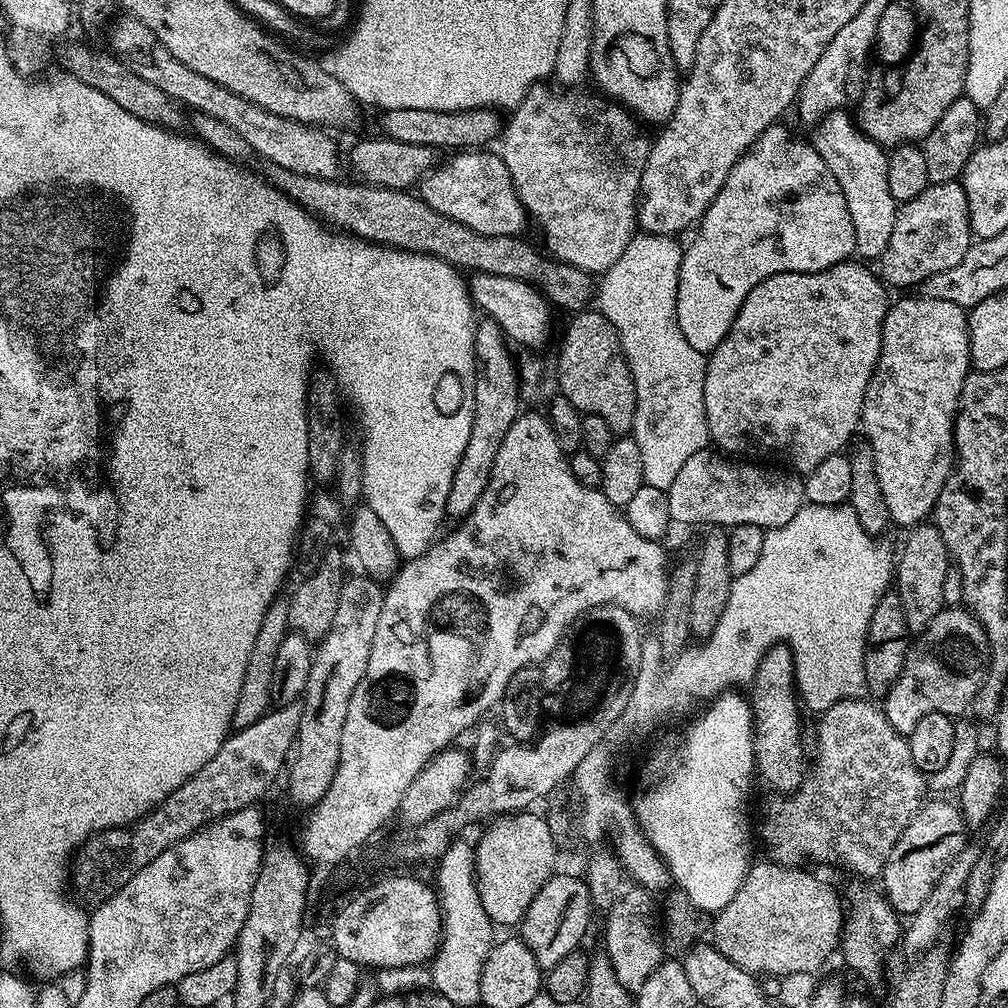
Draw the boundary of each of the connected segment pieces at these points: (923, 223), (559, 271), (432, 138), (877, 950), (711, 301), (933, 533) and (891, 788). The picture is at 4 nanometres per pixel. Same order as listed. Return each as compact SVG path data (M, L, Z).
M951 180L929 184L926 190L922 190L922 194L918 194L918 198L899 205L894 234L890 234L890 242L880 256L878 272L885 285L893 289L912 290L923 280L930 278L930 274L958 266L958 262L966 258L973 243L974 233L963 183Z
M268 164L266 170L268 170L268 172L266 171L266 179L271 187L274 187L279 190L279 192L284 193L285 196L289 196L290 199L292 199L292 201L295 202L298 206L302 206L306 211L312 213L312 215L315 216L317 220L349 236L356 236L360 240L366 240L374 244L383 244L385 248L398 248L401 252L424 252L428 256L437 256L439 260L446 260L449 264L456 265L457 269L460 270L465 270L464 268L472 268L471 271L473 273L486 272L488 274L494 274L495 276L505 276L506 278L514 278L515 280L525 280L527 284L534 284L539 286L542 289L544 295L547 296L549 304L555 306L557 309L559 309L559 311L561 308L562 311L568 312L567 314L583 312L589 307L589 305L591 305L588 304L591 302L591 300L593 303L594 280L593 277L589 275L589 273L582 271L580 268L570 266L569 264L563 264L562 261L555 258L547 258L548 260L543 260L543 258L540 257L538 253L536 253L535 246L532 244L527 244L527 242L524 241L524 238L521 238L520 236L483 236L482 234L478 234L474 230L470 230L458 222L454 222L450 218L446 218L442 214L438 214L433 210L433 208L430 207L429 204L427 204L426 201L420 199L419 195L413 194L411 191L401 190L399 188L378 188L375 184L366 184L363 182L355 182L356 184L343 184L343 179L340 178L334 180L319 180L318 178L307 176L306 174L294 174L290 170L286 170L277 164Z
M385 108L379 113L380 128L385 137L398 142L410 142L414 146L430 146L437 150L480 150L497 139L502 132L502 116L495 108L471 108L461 112L438 110L406 110Z
M862 888L846 900L843 930L838 950L845 964L864 981L870 984L879 982L888 954L901 941L903 925L899 913L889 906L881 893Z
M780 122L770 125L755 140L752 147L738 158L736 165L729 170L722 190L718 190L718 194L712 199L710 206L705 210L704 216L700 220L698 225L700 236L694 237L684 248L684 257L680 263L680 273L678 274L676 321L678 322L678 330L682 330L682 338L686 338L686 342L690 342L690 346L694 346L694 350L699 352L711 354L722 342L722 338L726 338L726 334L730 330L742 302L746 302L746 294L750 294L750 290L754 290L754 286L758 286L758 282L783 272L826 270L835 264L843 264L845 260L856 252L854 222L850 222L850 210L846 210L846 198L842 194L842 186L838 186L838 178L834 178L834 174L830 174L830 166L826 166L826 162L822 162L822 158L816 153L813 145L807 139L806 141L795 140L782 125L783 123Z
M925 522L916 525L907 533L900 560L894 564L894 590L902 602L902 614L908 623L908 631L919 634L932 619L945 607L942 598L942 582L950 567L950 557L942 534L938 534L935 523Z
M864 698L843 700L819 713L820 725L816 728L816 765L813 768L811 765L807 769L804 779L795 792L787 798L776 798L780 800L774 801L769 806L768 813L764 816L764 825L760 828L760 836L764 839L765 846L772 851L771 859L775 863L785 866L800 866L805 863L803 860L817 860L820 864L826 863L827 860L841 860L860 876L879 877L886 866L886 858L890 858L890 850L894 850L894 842L898 842L902 830L906 830L906 826L911 822L916 811L920 809L921 804L925 803L924 780L926 780L926 776L925 773L918 770L918 766L914 766L914 758L910 758L910 746L905 733L894 730L894 726L890 726L884 711L877 705L875 708L874 705L867 704L867 702L872 703Z

